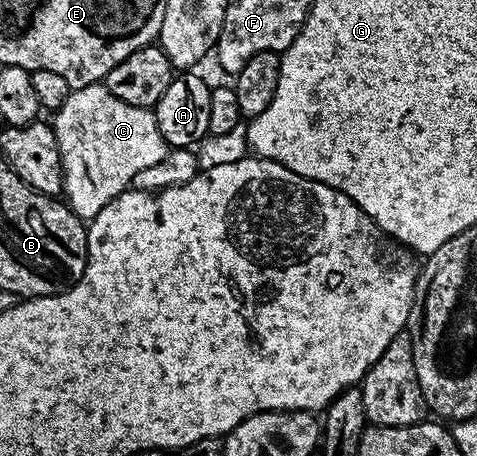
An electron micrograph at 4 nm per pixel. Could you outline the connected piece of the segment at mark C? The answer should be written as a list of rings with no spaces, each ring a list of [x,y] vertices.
[[[102,82],[74,88],[65,105],[61,105],[61,109],[54,112],[53,126],[57,137],[57,149],[61,153],[62,194],[71,212],[84,221],[95,219],[97,213],[101,213],[101,209],[109,205],[109,201],[113,201],[121,192],[131,187],[133,177],[137,177],[141,169],[157,165],[157,161],[164,159],[169,150],[155,120],[154,110],[117,101],[117,97],[113,97],[113,93],[109,93],[109,89]]]

